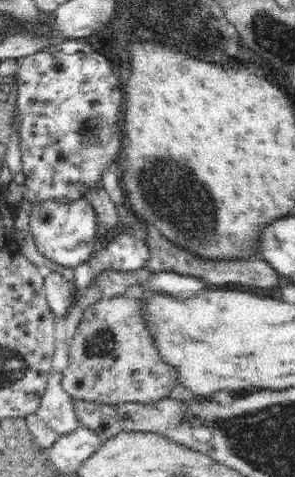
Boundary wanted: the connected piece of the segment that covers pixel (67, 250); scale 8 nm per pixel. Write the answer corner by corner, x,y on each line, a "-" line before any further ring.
85,196
71,203
43,201
33,205
30,213
30,233
39,252
59,267
77,267
90,260
97,236
95,208

